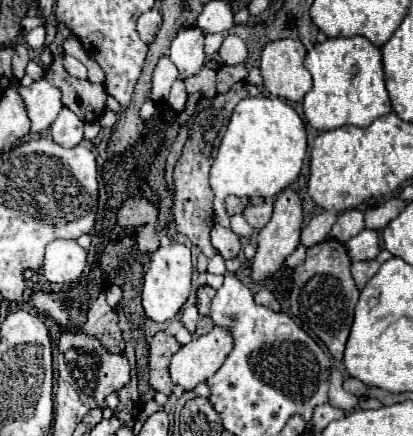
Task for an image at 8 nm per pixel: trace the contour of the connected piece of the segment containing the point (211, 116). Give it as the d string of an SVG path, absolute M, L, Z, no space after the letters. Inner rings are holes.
M237 82L231 86L229 92L225 94L217 94L213 98L213 104L209 110L205 110L201 114L201 124L199 124L199 114L195 116L195 124L189 130L189 140L183 146L183 154L175 166L175 204L173 204L173 216L175 216L175 224L177 230L181 234L185 234L195 246L199 246L201 251L207 258L213 258L217 254L217 250L211 246L209 242L209 232L213 226L213 190L209 186L209 168L211 162L215 160L217 154L217 146L221 142L221 136L229 124L229 118L235 110L235 106L239 104L239 100L249 98L249 96L257 96L259 90L257 86L249 84L249 82Z

